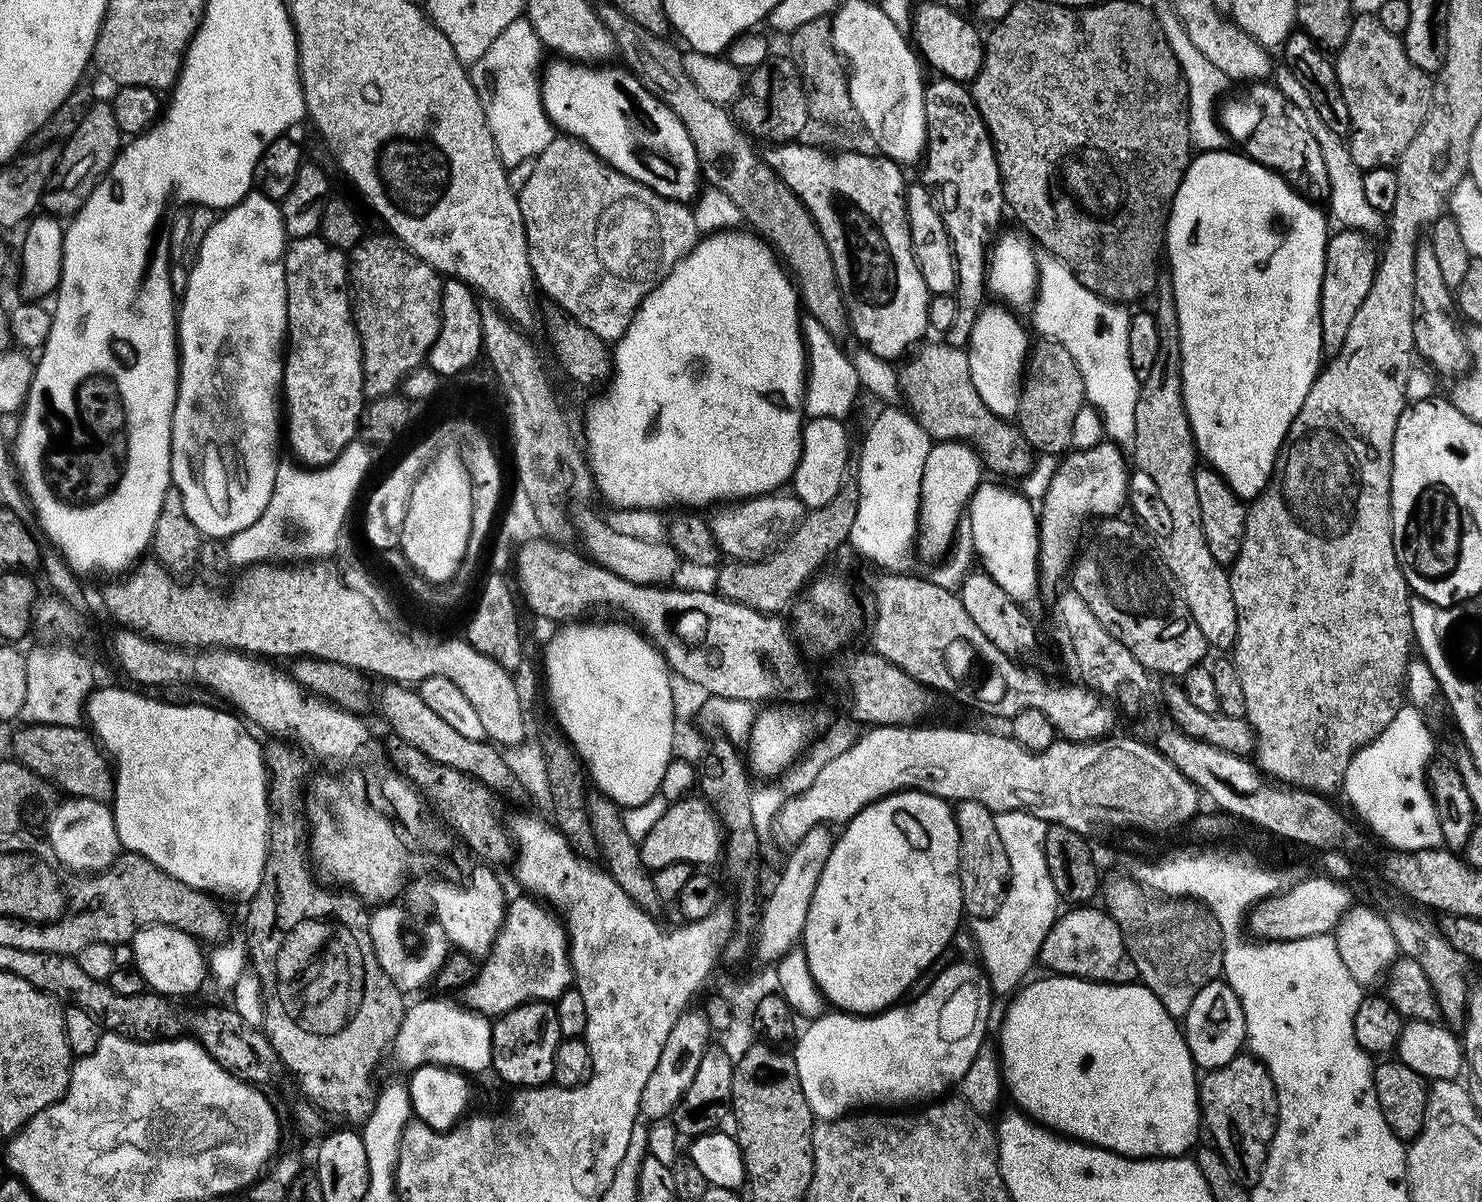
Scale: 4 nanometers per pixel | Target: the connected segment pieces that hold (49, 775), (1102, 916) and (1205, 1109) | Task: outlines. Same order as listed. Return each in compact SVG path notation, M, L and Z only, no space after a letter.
M29 724L23 725L14 736L13 755L28 769L34 770L57 789L77 798L109 803L115 795L115 775L109 757L96 738L82 726Z
M1072 906L1057 916L1046 942L1042 942L1039 963L1045 964L1049 973L1057 976L1077 976L1083 980L1097 980L1099 984L1131 984L1137 979L1134 960L1127 952L1123 932L1118 922L1103 907Z
M1251 1054L1236 1056L1226 1066L1207 1069L1199 1077L1198 1095L1200 1097L1200 1115L1206 1132L1212 1135L1211 1143L1222 1154L1226 1166L1234 1170L1234 1174L1245 1186L1257 1184L1268 1157L1268 1147L1276 1133L1276 1087L1268 1073L1268 1067Z

